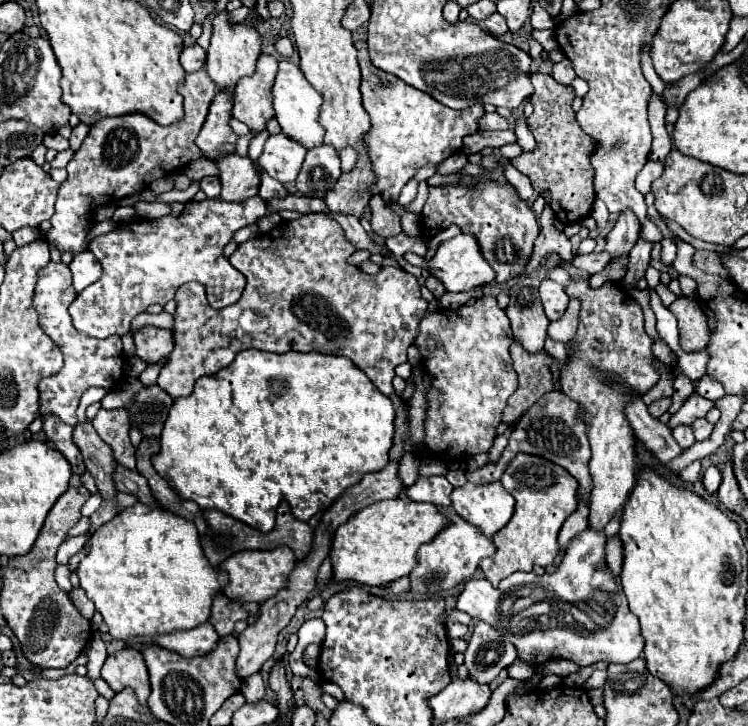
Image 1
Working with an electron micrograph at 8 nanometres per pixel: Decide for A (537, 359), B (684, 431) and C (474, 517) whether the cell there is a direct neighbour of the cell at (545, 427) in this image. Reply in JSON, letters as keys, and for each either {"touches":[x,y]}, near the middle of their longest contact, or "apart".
{"A":{"touches":[533,404]},"B":"apart","C":{"touches":[483,484]}}

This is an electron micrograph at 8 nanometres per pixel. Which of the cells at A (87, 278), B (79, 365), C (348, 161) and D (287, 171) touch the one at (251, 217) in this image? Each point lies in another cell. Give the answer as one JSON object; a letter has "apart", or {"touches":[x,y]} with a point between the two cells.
{"A":{"touches":[101,270]},"B":{"touches":[81,330]},"C":"apart","D":"apart"}

